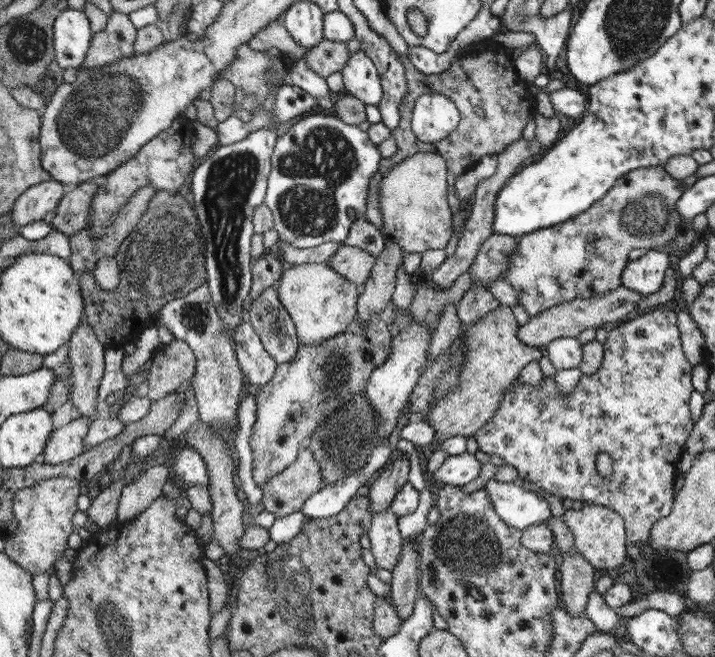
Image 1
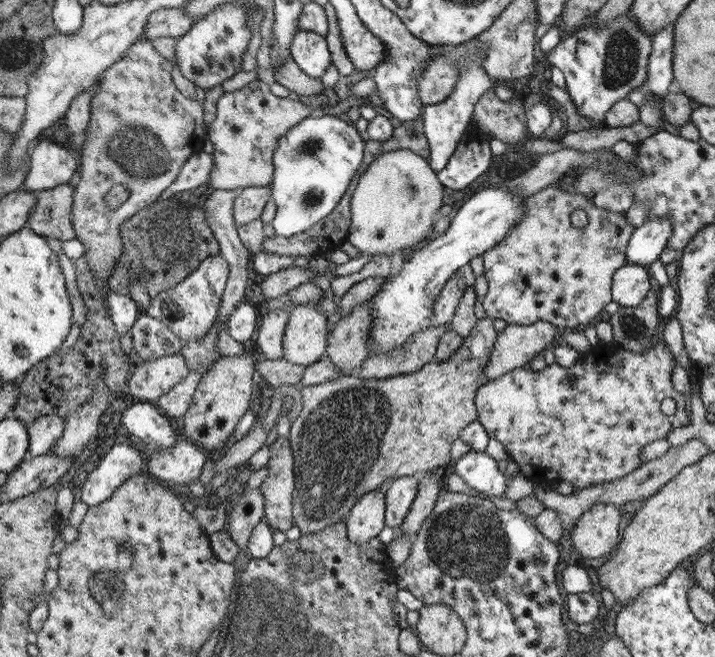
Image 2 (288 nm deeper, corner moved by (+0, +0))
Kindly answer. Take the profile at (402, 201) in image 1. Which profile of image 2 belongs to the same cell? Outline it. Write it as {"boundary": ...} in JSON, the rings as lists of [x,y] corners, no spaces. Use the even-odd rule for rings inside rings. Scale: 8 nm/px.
{"boundary":[[[393,150],[375,158],[361,178],[355,180],[355,192],[351,196],[351,226],[347,242],[369,256],[391,256],[405,248],[417,248],[429,238],[433,228],[433,216],[439,212],[443,200],[441,180],[435,178],[421,156],[409,150]]]}

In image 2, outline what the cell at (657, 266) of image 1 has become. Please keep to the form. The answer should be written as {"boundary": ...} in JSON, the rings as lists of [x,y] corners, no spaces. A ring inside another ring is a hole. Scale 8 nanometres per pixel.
{"boundary":[[[627,262],[613,274],[613,288],[611,288],[613,302],[621,304],[621,308],[635,308],[641,304],[645,294],[649,292],[649,276],[641,264]]]}

